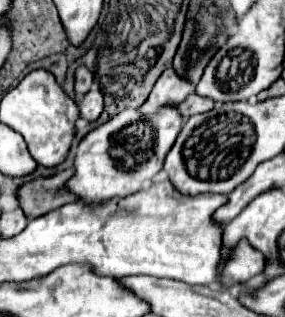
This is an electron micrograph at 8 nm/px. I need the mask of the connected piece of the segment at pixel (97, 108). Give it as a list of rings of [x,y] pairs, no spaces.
[[[90,90],[78,104],[80,108],[80,116],[86,118],[88,122],[96,120],[104,108],[104,98],[102,98],[102,92],[100,90]]]

